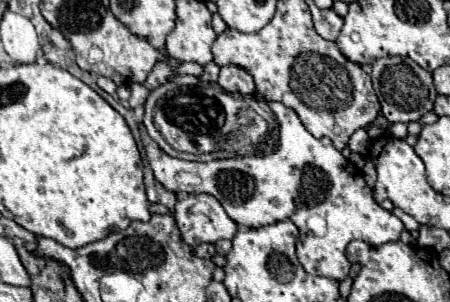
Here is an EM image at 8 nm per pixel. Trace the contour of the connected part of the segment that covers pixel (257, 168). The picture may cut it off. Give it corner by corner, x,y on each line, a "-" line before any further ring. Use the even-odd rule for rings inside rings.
270,102
270,108
280,122
280,150
268,156
186,162
168,156
148,136
144,124
140,124
142,144
146,148
154,176
170,192
182,190
188,194
214,196
226,214
236,224
246,228
260,228
292,218
302,238
302,242
296,245
296,255
302,268
312,276
344,280
350,270
346,248
352,240
364,240
370,246
380,246
398,240
404,224
374,200
358,168
346,160
328,138
314,138
302,126
298,114
292,108
280,102
-
322,228
326,228
324,234

